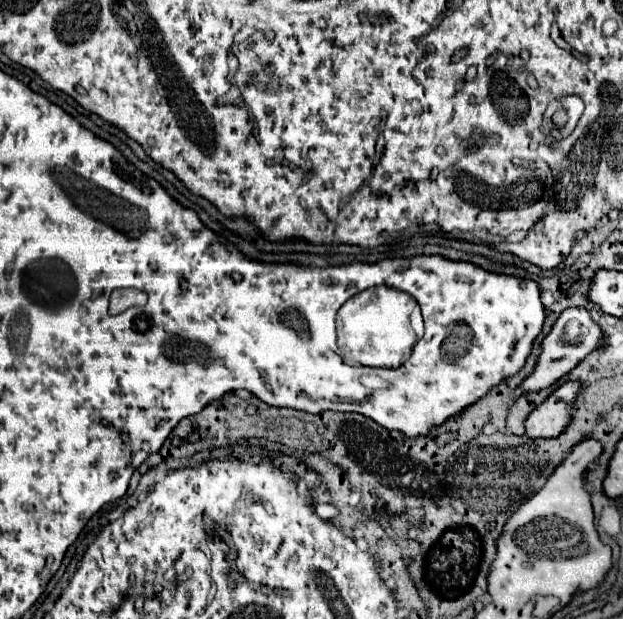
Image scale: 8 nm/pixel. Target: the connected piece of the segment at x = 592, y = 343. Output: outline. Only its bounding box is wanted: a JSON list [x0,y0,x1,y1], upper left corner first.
[523,307,607,393]

